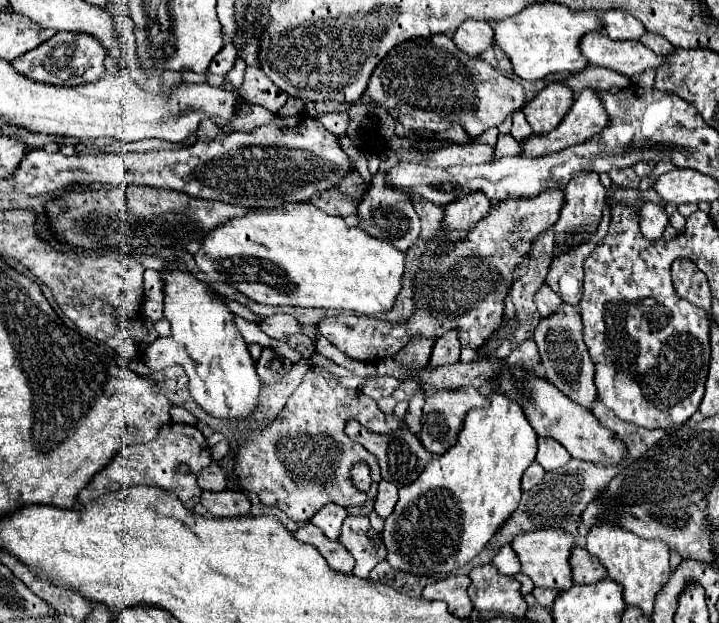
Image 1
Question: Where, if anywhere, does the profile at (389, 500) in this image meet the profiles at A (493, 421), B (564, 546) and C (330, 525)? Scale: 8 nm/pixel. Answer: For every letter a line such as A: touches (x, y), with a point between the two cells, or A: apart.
A: touches (395, 504)
B: apart
C: apart

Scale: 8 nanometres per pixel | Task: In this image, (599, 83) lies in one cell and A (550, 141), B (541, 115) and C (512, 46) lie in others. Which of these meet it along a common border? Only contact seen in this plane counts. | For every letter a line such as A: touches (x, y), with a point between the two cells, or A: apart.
A: touches (586, 88)
B: touches (569, 87)
C: touches (581, 70)

